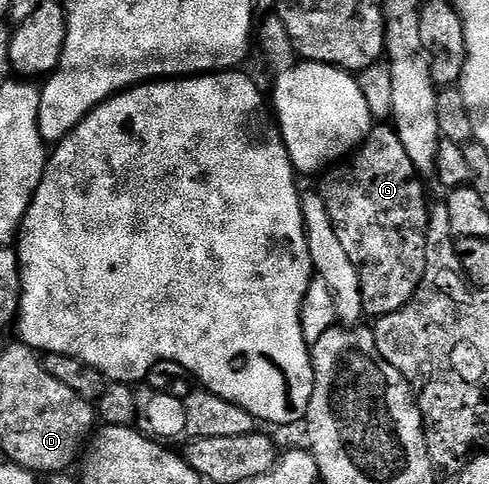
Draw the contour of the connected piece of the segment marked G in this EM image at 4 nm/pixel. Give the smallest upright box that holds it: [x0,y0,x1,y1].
[318,124,430,319]

